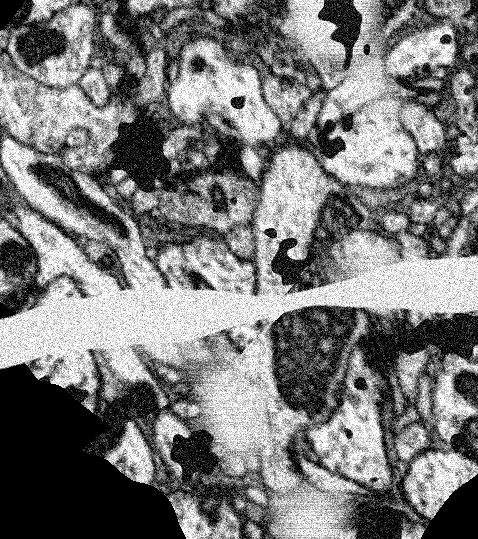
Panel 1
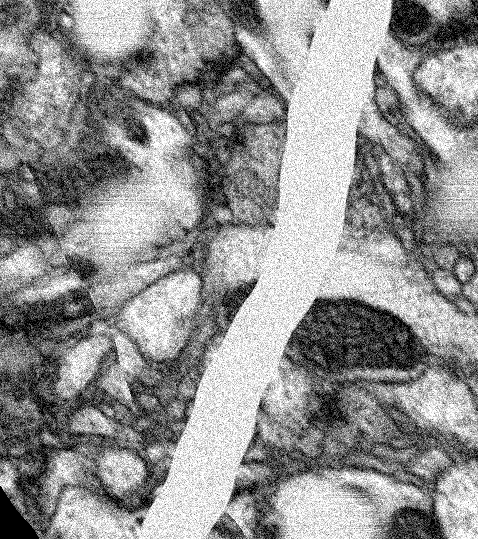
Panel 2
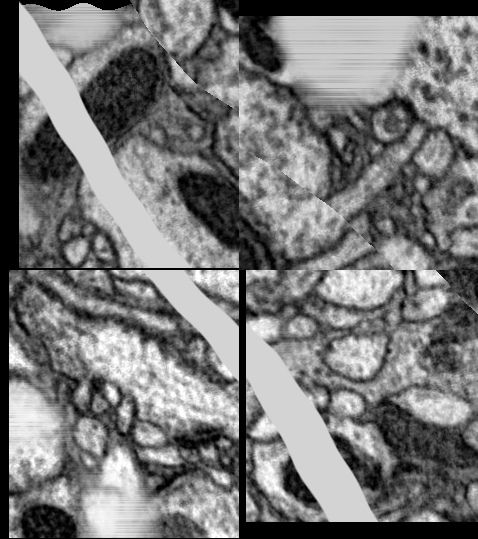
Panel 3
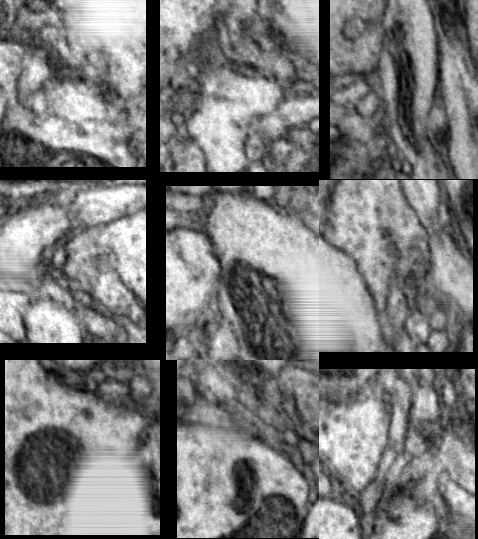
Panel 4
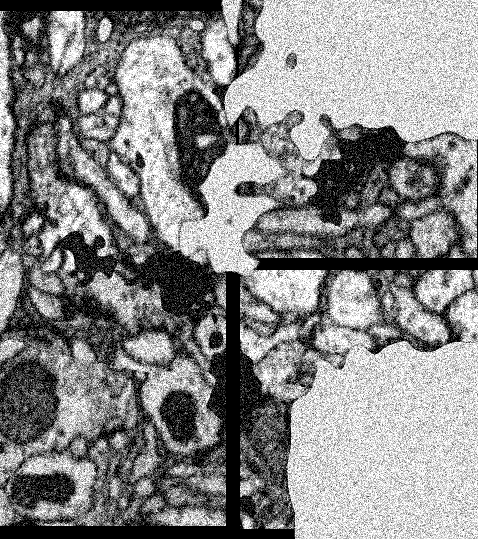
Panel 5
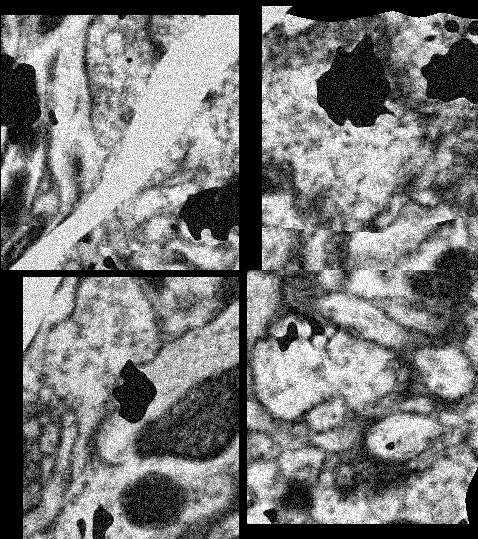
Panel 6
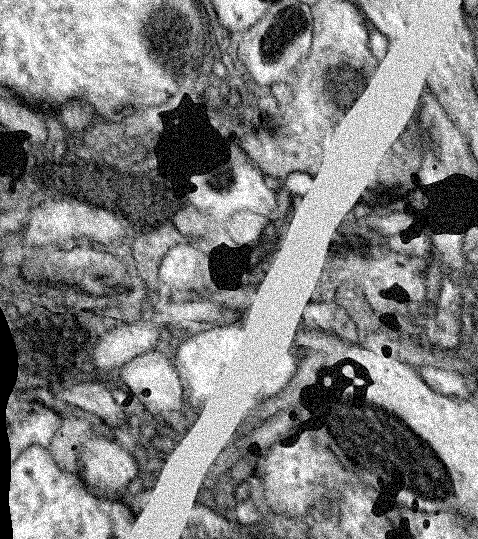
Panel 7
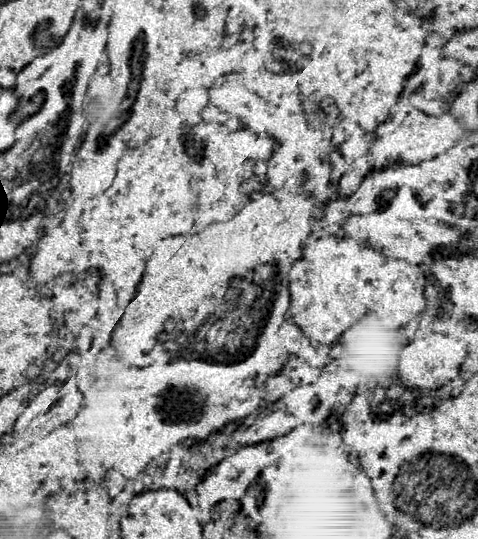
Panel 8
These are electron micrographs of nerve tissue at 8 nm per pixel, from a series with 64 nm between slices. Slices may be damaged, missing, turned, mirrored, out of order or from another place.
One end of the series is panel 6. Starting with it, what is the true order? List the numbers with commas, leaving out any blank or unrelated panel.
6, 8, 4, 1, 2, 7, 5, 3

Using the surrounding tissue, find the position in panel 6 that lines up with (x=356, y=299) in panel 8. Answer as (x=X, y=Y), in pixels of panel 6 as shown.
(x=321, y=377)

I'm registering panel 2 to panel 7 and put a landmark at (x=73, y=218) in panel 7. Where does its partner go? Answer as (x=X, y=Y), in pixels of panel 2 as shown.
(x=42, y=256)

